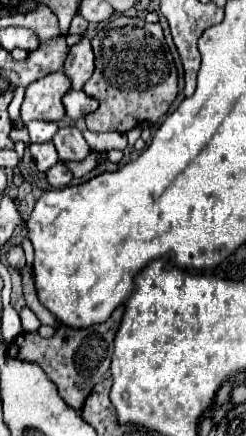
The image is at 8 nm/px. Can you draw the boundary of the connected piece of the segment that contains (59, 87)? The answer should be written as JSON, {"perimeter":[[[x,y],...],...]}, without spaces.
{"perimeter":[[[52,72],[26,88],[26,96],[20,108],[20,118],[24,124],[30,120],[58,122],[64,116],[62,96],[70,90],[70,80],[64,72]]]}

